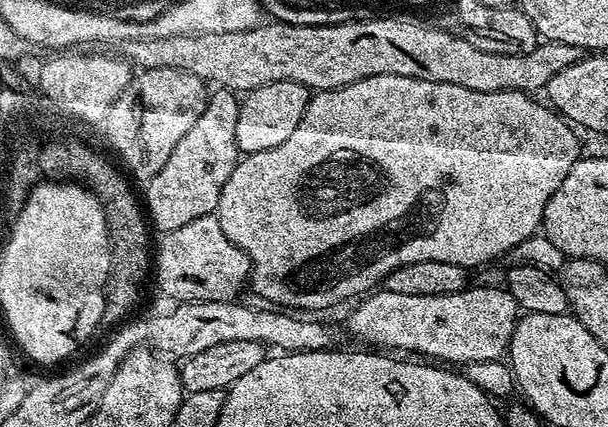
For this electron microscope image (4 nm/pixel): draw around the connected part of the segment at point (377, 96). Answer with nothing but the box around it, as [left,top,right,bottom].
[216,76,580,312]

